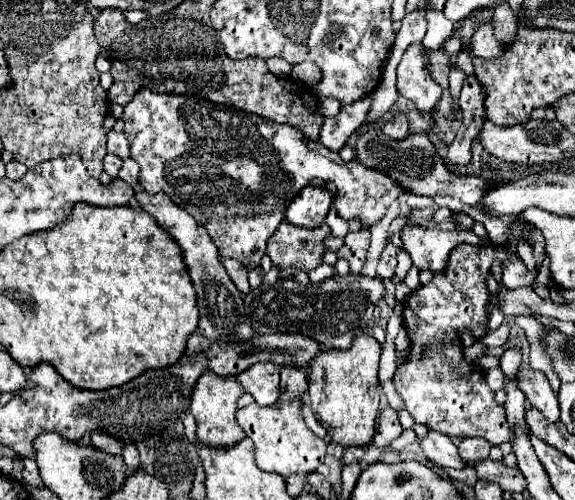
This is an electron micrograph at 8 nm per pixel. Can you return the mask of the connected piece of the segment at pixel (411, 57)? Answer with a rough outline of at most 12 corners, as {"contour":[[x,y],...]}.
{"contour":[[421,43],[397,65],[397,91],[421,113],[439,107],[443,89],[431,79]]}

